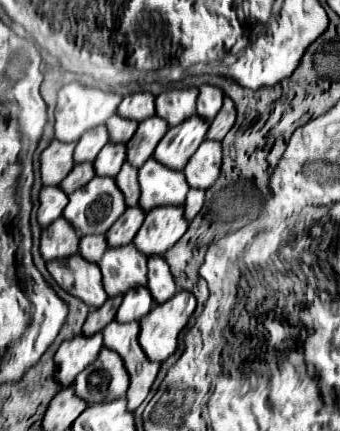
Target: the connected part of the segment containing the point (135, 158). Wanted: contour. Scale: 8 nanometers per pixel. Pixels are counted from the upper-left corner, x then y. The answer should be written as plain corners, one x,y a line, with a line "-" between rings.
156,115
142,121
136,129
136,135
132,135
132,139
128,141
126,163
130,163
132,167
140,167
142,163
146,163
152,157
152,151
154,151
156,143
164,137
166,131
168,131
166,121
156,117

